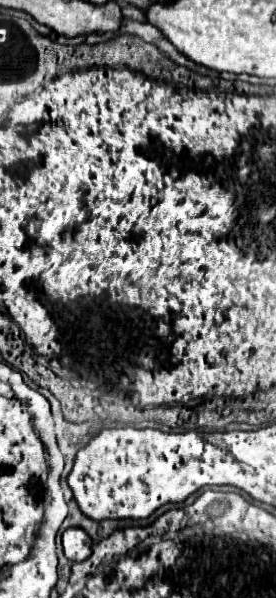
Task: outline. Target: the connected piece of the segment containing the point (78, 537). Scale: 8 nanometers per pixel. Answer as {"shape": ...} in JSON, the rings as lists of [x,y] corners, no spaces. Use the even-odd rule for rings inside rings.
{"shape":[[[69,528],[63,532],[63,552],[69,562],[83,562],[91,556],[91,538],[81,528]]]}

